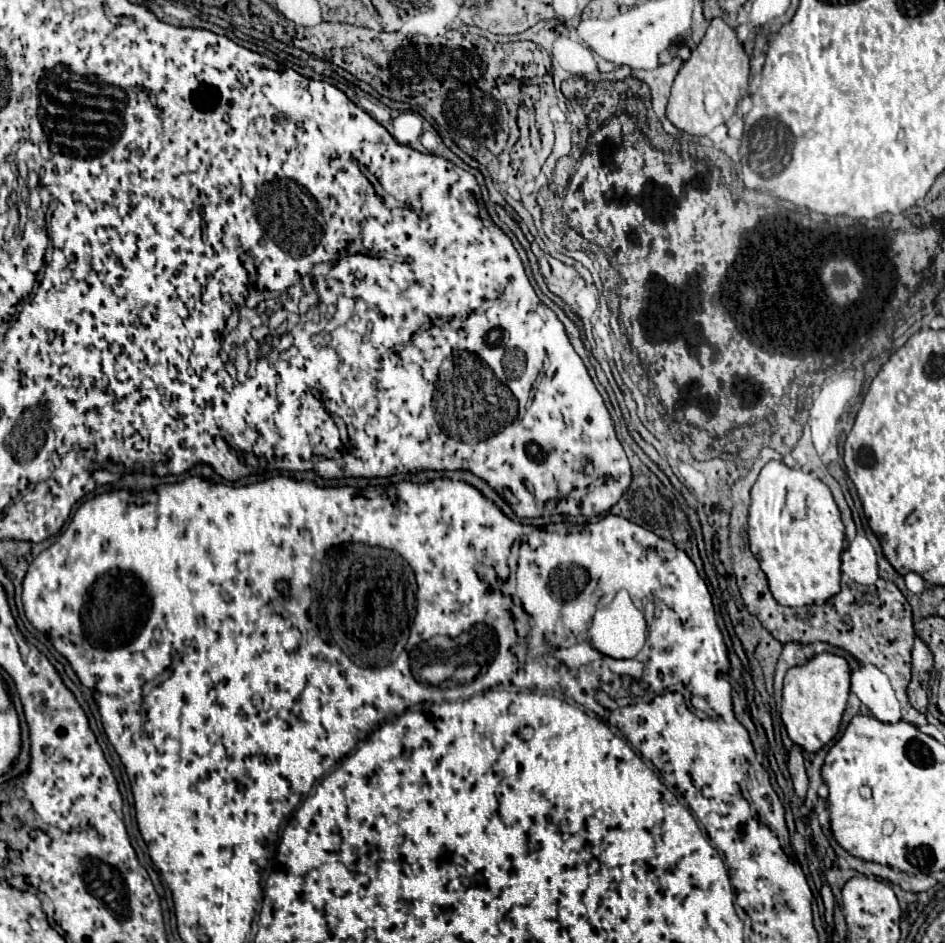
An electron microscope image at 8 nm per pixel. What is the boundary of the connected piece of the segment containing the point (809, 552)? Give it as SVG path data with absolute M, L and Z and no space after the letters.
M768 461L752 487L748 537L750 551L766 573L770 591L780 605L824 603L840 591L844 523L828 485L818 477L790 469L782 461Z

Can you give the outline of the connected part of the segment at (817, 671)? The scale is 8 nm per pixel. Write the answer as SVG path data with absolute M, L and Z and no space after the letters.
M832 653L814 655L808 663L792 667L784 677L784 695L782 695L782 721L786 725L788 737L792 743L800 745L806 753L820 751L830 743L842 721L850 693L850 669L844 657Z

